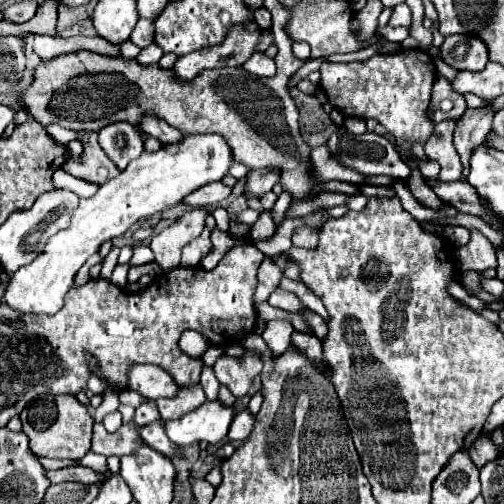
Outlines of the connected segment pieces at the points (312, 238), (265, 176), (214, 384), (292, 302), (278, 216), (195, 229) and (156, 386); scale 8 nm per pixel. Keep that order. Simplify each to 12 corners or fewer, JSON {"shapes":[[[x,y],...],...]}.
{"shapes":[[[294,230],[292,244],[300,248],[316,248],[318,230]],[[252,170],[246,194],[260,198],[278,182],[278,172]],[[202,366],[200,386],[216,400],[220,382],[210,366]],[[276,288],[268,304],[301,314],[305,304],[292,292]],[[286,192],[278,196],[272,214],[274,222],[284,220],[290,202],[286,200]],[[192,208],[152,236],[150,250],[164,272],[180,250],[200,236],[206,210]],[[134,364],[128,388],[150,400],[176,396],[170,374]]]}

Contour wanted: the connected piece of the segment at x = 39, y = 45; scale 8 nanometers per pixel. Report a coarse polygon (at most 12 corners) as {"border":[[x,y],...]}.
{"border":[[34,34],[34,52],[42,60],[92,50],[120,56],[118,48],[100,36]]}

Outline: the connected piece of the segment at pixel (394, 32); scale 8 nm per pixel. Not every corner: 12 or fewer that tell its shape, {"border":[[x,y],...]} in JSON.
{"border":[[394,26],[378,28],[388,42],[402,42],[408,38],[408,28]]}

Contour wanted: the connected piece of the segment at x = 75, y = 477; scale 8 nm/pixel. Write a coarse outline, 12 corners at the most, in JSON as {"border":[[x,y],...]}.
{"border":[[84,466],[48,470],[52,484],[66,480],[100,484],[106,472],[94,472]]}

